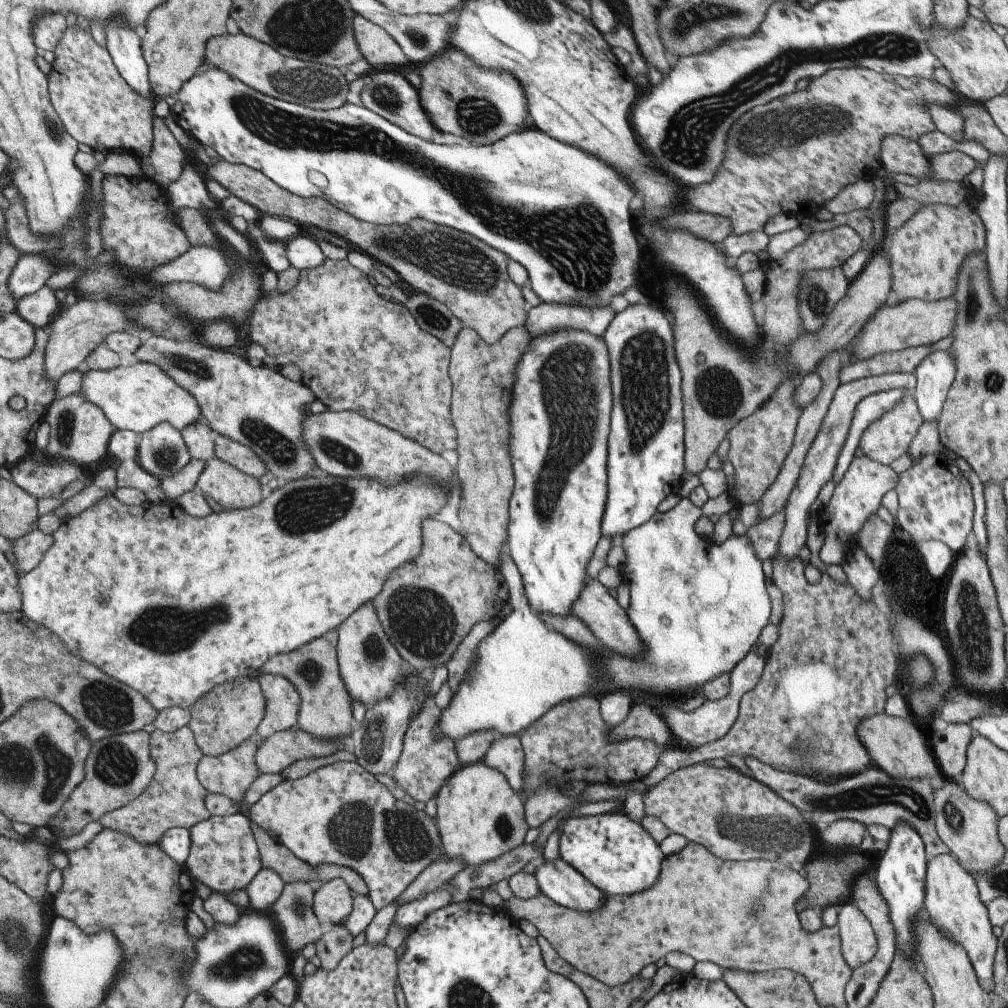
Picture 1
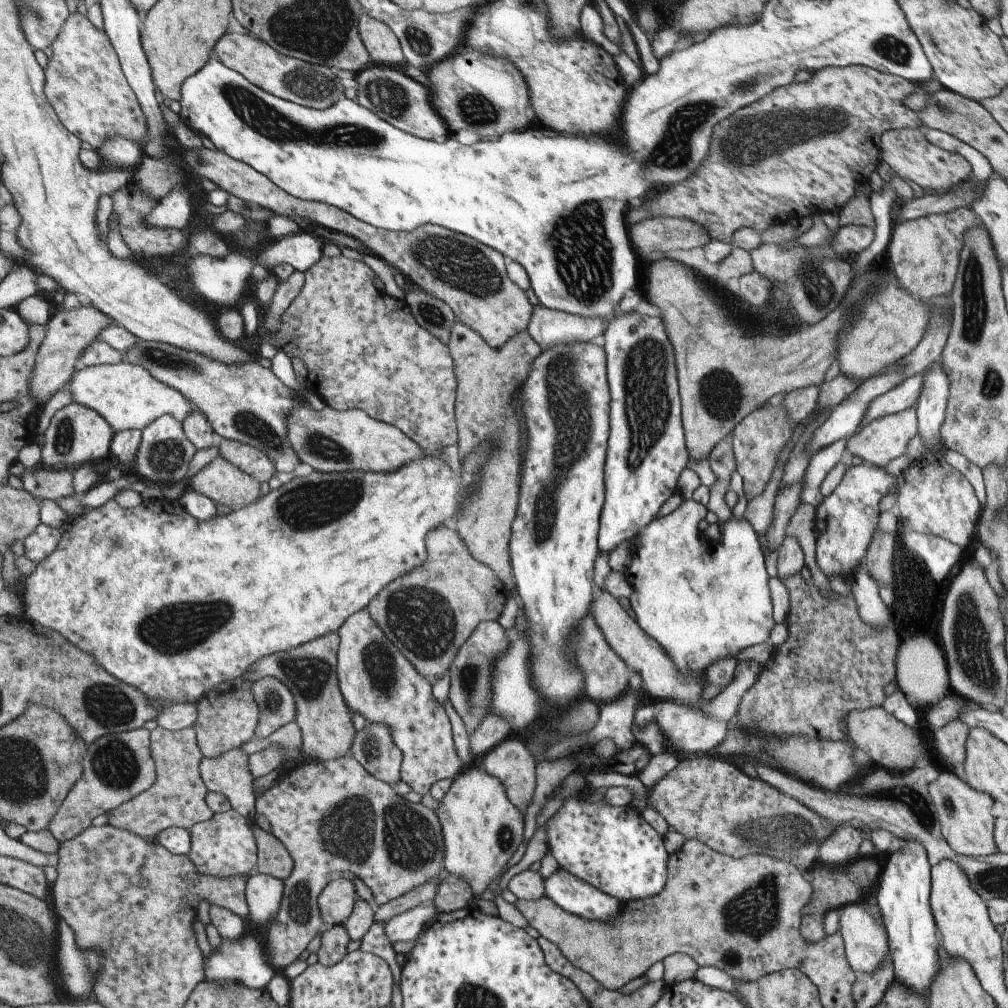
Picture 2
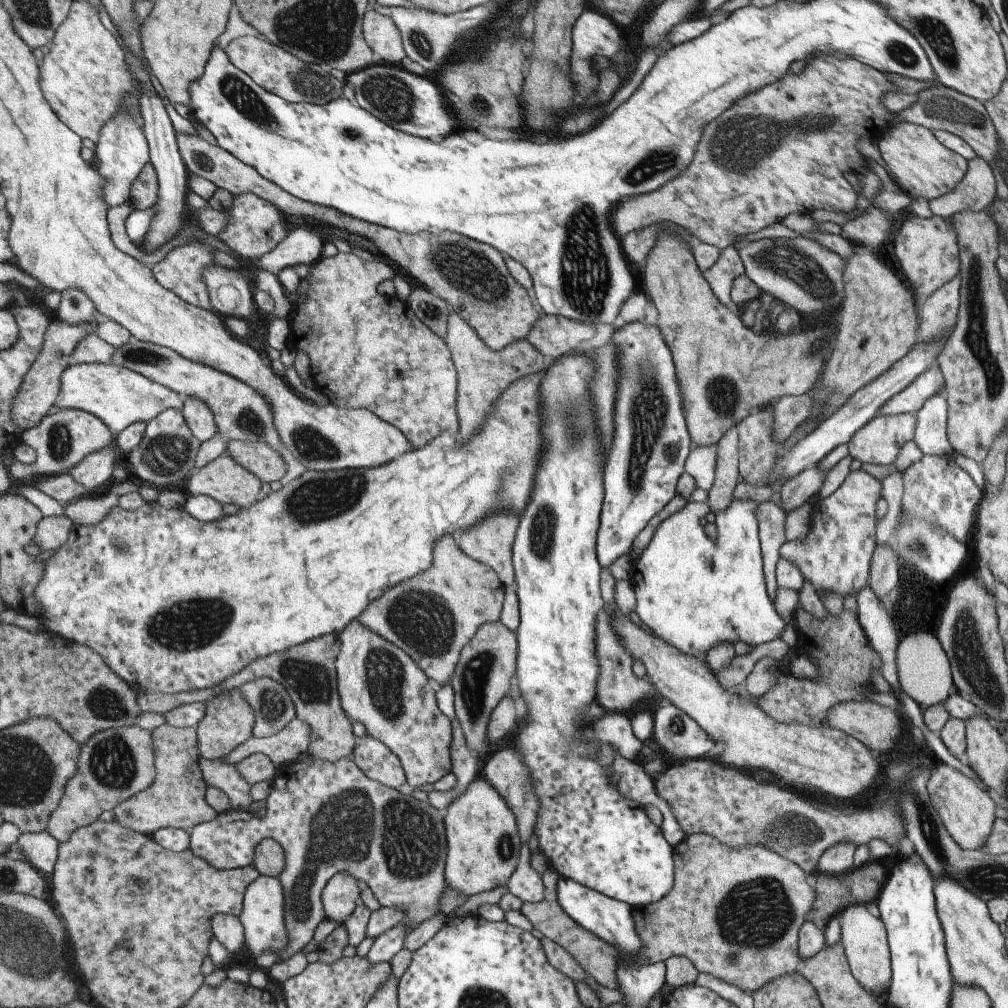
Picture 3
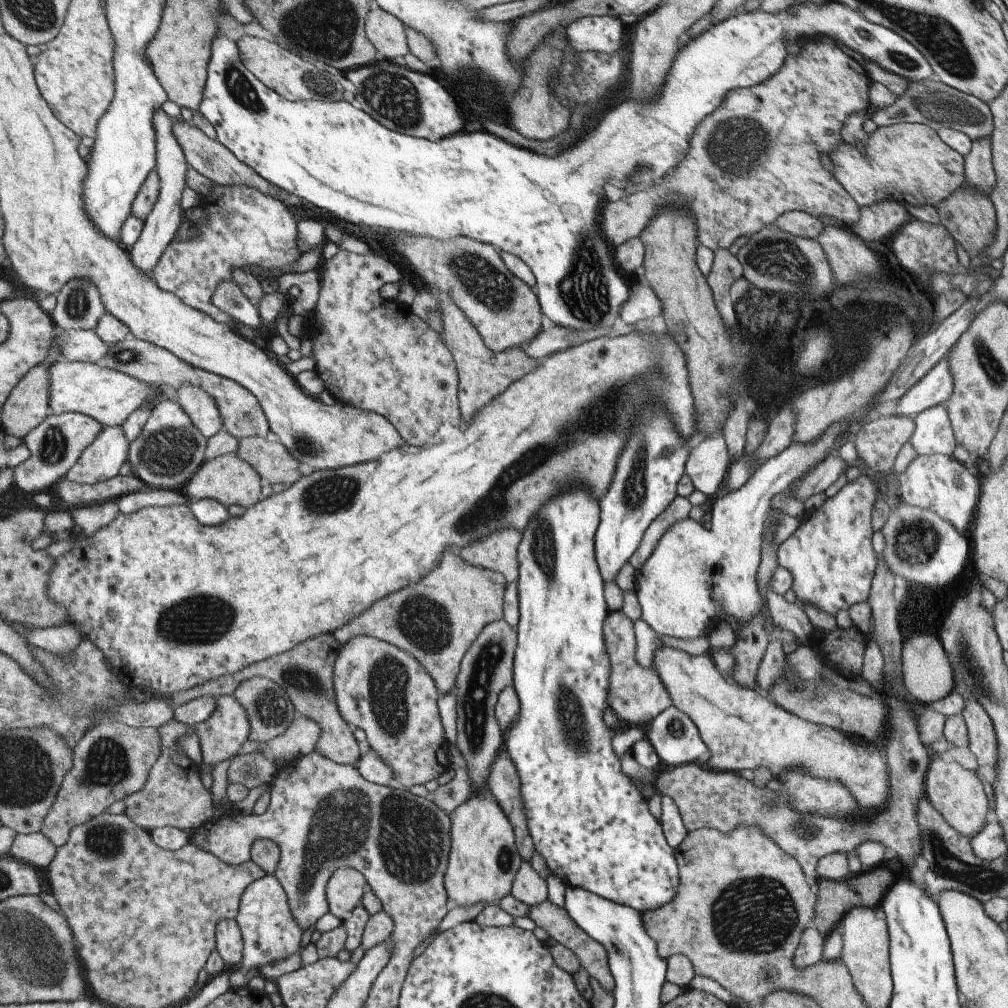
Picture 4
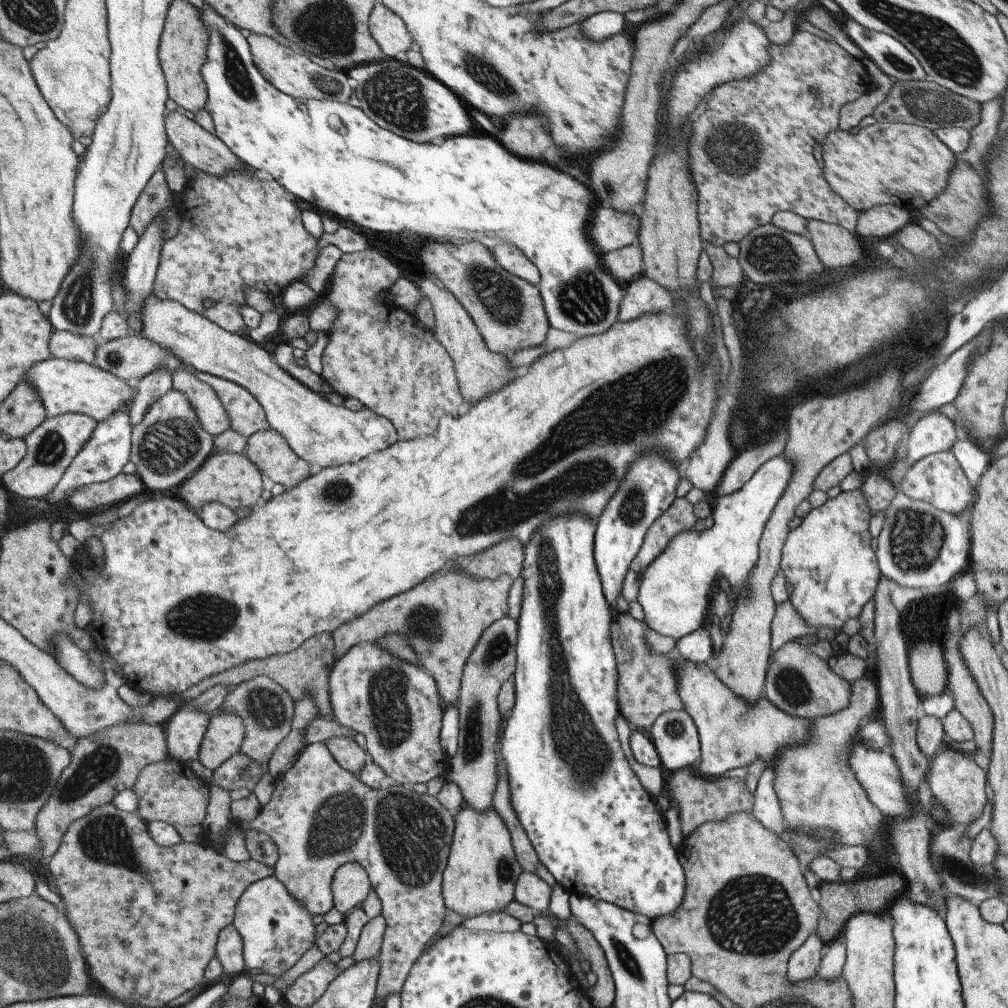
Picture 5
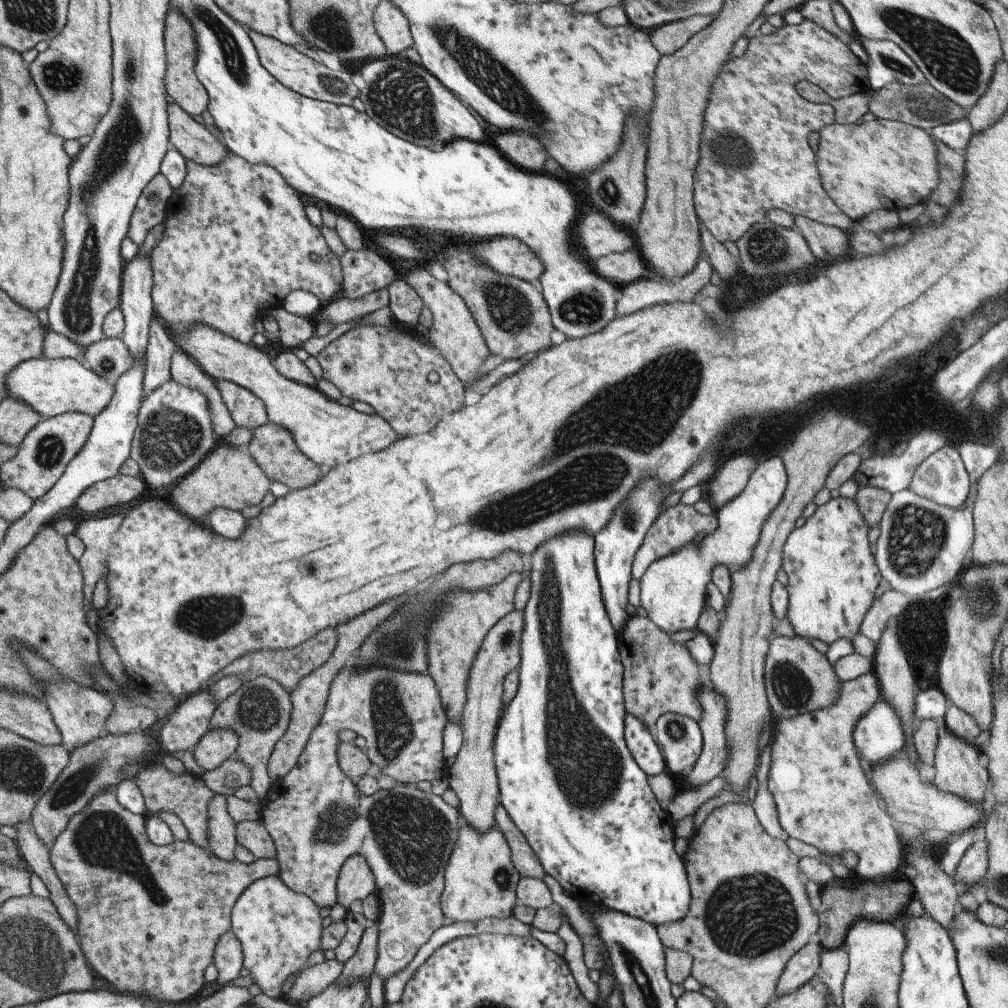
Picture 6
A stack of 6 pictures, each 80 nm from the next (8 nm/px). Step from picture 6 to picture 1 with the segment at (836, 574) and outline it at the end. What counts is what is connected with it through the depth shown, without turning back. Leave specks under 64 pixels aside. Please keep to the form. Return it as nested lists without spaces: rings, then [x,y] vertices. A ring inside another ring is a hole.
[[[853,456],[843,477],[834,487],[831,499],[817,516],[823,534],[823,544],[817,556],[825,565],[837,565],[849,554],[853,544],[858,544],[863,522],[876,514],[883,496],[894,490],[898,475],[888,465],[881,465],[865,456]]]

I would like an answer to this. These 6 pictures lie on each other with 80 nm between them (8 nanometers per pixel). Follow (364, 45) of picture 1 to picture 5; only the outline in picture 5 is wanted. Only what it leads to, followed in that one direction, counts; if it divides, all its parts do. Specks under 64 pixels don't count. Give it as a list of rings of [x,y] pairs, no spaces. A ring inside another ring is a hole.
[[[375,2],[370,10],[368,18],[368,31],[377,46],[387,59],[402,58],[403,54],[414,47],[411,35],[404,27],[403,21],[391,9],[385,8],[383,4]]]

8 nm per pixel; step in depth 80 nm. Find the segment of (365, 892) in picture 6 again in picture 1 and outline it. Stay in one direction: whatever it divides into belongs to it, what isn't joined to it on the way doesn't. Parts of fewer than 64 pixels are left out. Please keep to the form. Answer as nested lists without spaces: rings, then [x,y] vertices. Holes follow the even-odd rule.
[[[341,878],[321,884],[313,894],[313,914],[324,928],[340,925],[352,908],[353,894]]]

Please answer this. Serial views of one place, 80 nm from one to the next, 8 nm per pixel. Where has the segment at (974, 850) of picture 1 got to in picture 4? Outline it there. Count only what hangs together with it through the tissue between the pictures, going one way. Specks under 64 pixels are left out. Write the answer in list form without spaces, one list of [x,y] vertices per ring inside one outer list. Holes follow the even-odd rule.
[[[930,757],[923,785],[923,794],[926,795],[929,804],[958,835],[972,839],[984,828],[985,814],[990,806],[989,800],[985,797],[983,787],[972,770],[962,768],[954,761],[943,762]]]

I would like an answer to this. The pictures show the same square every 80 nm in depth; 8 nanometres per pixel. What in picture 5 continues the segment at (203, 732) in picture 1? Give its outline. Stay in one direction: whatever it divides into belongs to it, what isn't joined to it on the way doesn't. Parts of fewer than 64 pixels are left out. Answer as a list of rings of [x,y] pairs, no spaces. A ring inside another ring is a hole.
[[[219,711],[208,718],[203,733],[198,761],[214,771],[222,762],[239,752],[244,739],[244,726],[234,712]]]

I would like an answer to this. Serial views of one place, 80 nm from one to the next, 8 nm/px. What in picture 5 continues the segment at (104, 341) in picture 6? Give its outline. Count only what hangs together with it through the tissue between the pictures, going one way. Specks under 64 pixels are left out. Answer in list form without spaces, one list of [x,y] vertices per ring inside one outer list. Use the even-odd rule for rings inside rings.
[[[153,294],[143,299],[138,310],[138,322],[141,337],[127,334],[125,337],[98,344],[92,364],[127,382],[136,382],[159,369],[164,369],[171,375],[180,369],[183,362],[187,364],[184,366],[187,371],[216,394],[226,412],[229,429],[244,437],[267,428],[274,430],[308,466],[325,468],[357,462],[364,456],[390,447],[398,440],[395,428],[384,416],[379,416],[365,407],[350,411],[343,405],[333,405],[323,398],[322,378],[305,366],[295,365],[293,348],[287,343],[281,342],[275,346],[273,360],[261,345],[249,340],[247,336],[231,334],[200,314],[187,310],[180,302],[158,299]]]

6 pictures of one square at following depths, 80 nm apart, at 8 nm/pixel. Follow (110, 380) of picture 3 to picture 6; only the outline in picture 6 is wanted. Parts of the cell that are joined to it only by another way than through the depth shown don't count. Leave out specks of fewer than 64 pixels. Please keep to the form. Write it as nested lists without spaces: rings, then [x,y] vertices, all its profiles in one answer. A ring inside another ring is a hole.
[[[41,356],[20,362],[4,379],[8,388],[7,395],[27,403],[43,419],[66,412],[83,413],[93,418],[109,404],[114,393],[114,382],[107,382],[83,362],[69,357],[48,359]]]

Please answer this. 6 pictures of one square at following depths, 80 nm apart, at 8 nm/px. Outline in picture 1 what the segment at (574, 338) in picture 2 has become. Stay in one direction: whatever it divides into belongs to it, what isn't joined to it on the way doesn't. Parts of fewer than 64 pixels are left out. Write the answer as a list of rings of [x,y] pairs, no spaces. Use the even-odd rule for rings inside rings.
[[[536,302],[528,307],[524,328],[530,338],[551,334],[557,330],[583,330],[591,336],[601,338],[611,318],[615,316],[610,306],[603,308],[583,308],[569,304],[545,304]]]

